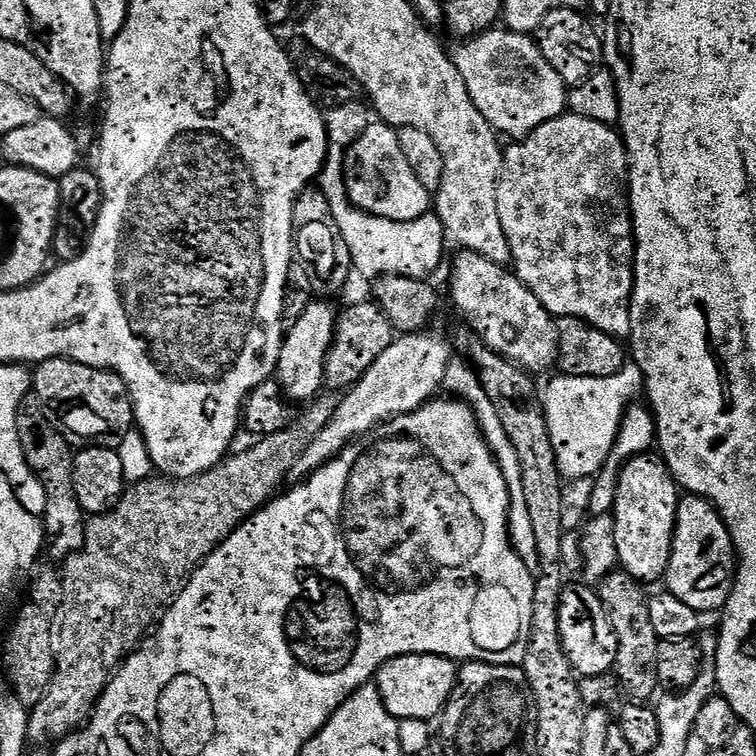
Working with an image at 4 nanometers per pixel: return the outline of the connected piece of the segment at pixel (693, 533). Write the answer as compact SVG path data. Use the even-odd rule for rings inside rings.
M685 495L676 511L676 533L672 539L666 577L667 591L674 598L682 598L686 606L698 613L719 613L728 603L732 585L736 583L737 567L736 547L732 545L732 535L719 512L703 496Z

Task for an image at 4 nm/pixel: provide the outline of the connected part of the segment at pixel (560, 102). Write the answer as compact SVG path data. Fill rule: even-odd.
M497 26L465 40L454 52L456 69L470 90L474 106L501 137L523 138L538 126L565 115L569 89L564 79L546 62L535 39Z

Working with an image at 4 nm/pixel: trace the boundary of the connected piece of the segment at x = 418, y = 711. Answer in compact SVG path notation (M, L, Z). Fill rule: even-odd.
M399 656L383 664L374 677L374 683L380 690L380 697L386 710L390 710L395 720L422 719L432 722L439 712L441 715L447 709L448 701L452 699L452 691L456 688L457 671L457 661L447 660L445 656Z

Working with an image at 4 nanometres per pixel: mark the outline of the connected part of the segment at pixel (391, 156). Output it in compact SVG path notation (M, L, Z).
M388 122L369 123L368 129L359 136L344 153L344 181L348 191L348 201L356 208L368 212L371 216L381 216L387 220L397 220L398 222L410 222L423 216L429 215L433 207L434 200L430 195L430 188L420 181L418 173L412 169L412 164L408 161L408 156L404 153L404 148L400 145L400 136Z

